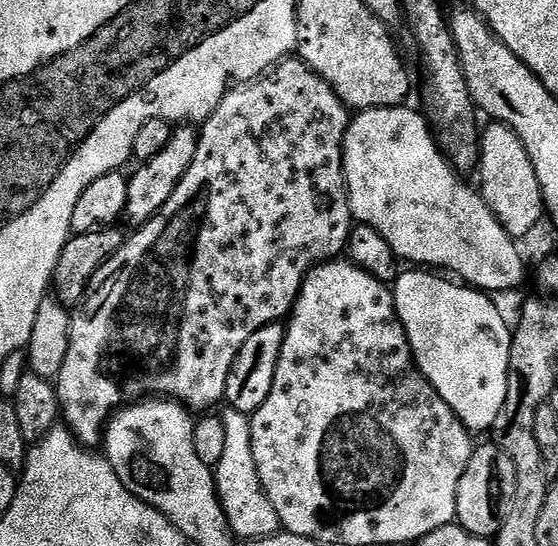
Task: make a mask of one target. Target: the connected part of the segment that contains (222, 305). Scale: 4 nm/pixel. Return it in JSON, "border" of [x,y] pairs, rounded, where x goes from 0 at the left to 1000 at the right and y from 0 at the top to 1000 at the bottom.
{"border":[[[511,108],[457,148],[423,152],[410,161],[398,189],[357,231],[355,277],[348,277],[348,291],[333,321],[326,321],[326,335],[312,342],[312,357],[297,364],[292,379],[260,412],[238,425],[244,427],[238,434],[235,429],[224,440],[220,452],[204,469],[190,474],[183,489],[176,489],[158,520],[158,535],[151,538],[149,551],[127,575],[125,643],[118,643],[118,665],[111,665],[111,679],[99,690],[97,703],[108,733],[113,777],[145,815],[177,817],[204,758],[267,723],[280,731],[319,734],[339,753],[373,753],[378,751],[373,749],[378,742],[401,734],[412,672],[419,672],[419,658],[427,658],[427,643],[434,643],[441,621],[448,621],[448,614],[470,599],[507,590],[530,559],[552,495],[590,474],[608,473],[624,454],[624,438],[634,418],[624,337],[616,326],[616,256],[625,227],[624,194],[613,189],[613,181],[606,181],[584,145],[577,145],[548,114],[536,108]]]}

